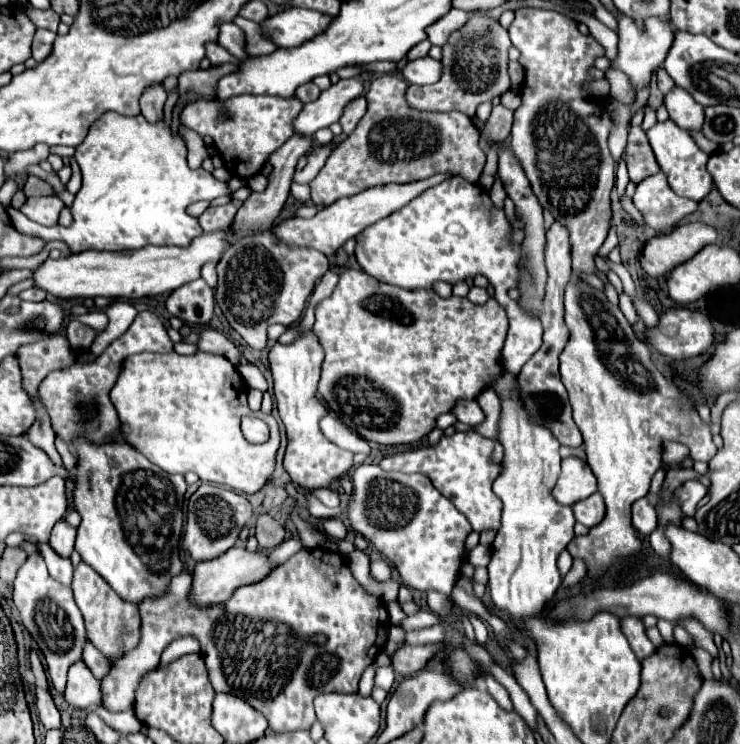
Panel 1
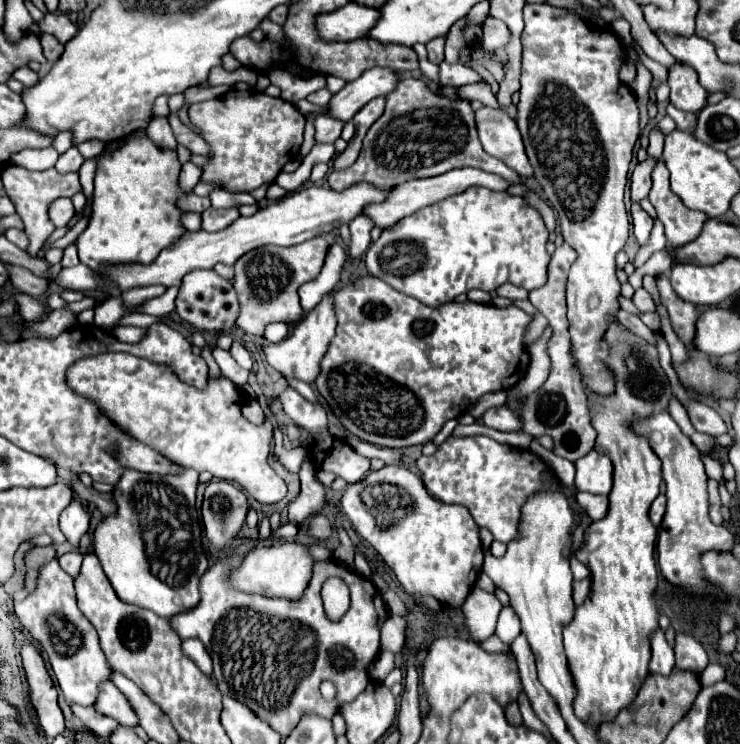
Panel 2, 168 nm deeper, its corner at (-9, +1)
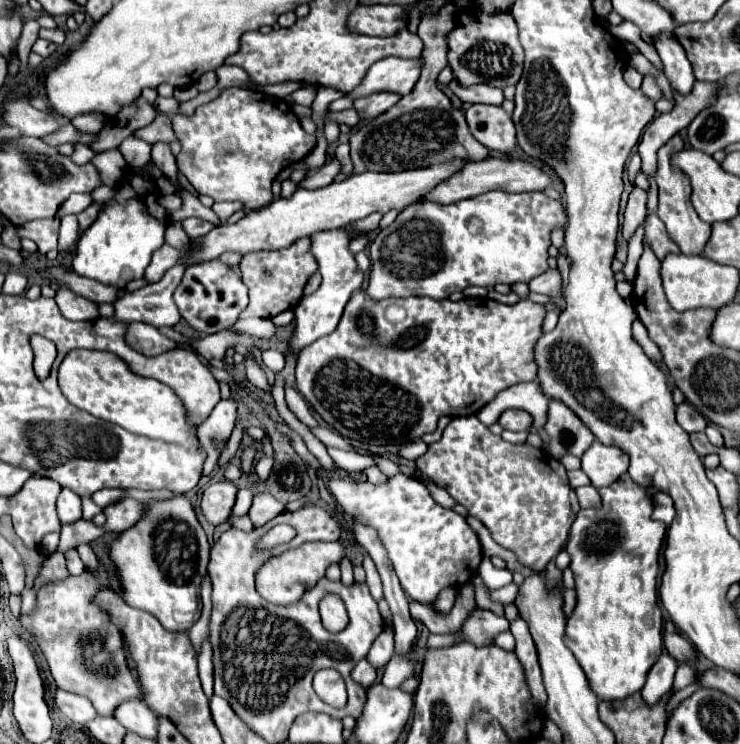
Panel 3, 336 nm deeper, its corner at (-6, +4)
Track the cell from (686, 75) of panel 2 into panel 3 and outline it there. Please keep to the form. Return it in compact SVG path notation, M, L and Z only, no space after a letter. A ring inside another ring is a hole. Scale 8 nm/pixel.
M662 33L660 37L656 37L654 47L662 59L664 75L668 77L672 89L676 93L690 93L696 77L692 73L692 65L684 53L684 47L670 33Z

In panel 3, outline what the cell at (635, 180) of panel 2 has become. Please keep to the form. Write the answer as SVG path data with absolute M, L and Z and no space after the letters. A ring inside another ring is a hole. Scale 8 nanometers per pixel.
M634 187L630 197L628 197L628 205L624 211L624 225L622 225L622 233L624 239L628 241L630 235L634 233L634 229L644 221L646 217L646 191L640 187Z

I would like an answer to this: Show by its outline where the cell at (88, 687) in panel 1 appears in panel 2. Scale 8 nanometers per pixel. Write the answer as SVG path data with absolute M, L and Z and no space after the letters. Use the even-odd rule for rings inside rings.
M107 682L103 684L103 688L99 688L99 702L95 702L95 708L105 716L115 718L121 726L129 726L129 728L139 726L139 718L135 710L113 682Z

